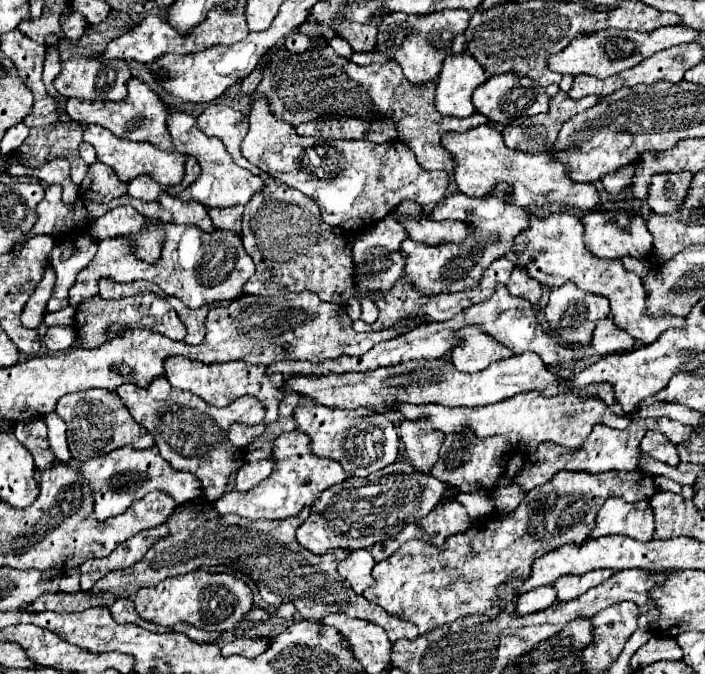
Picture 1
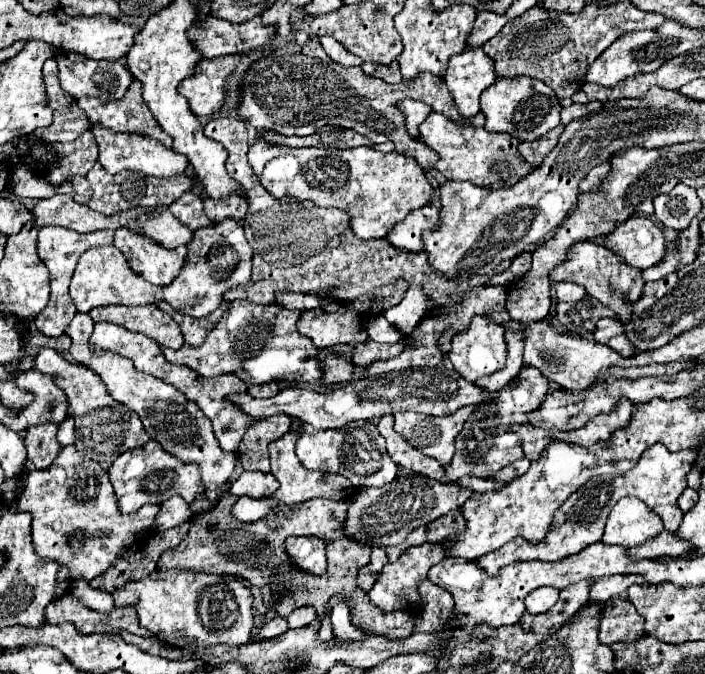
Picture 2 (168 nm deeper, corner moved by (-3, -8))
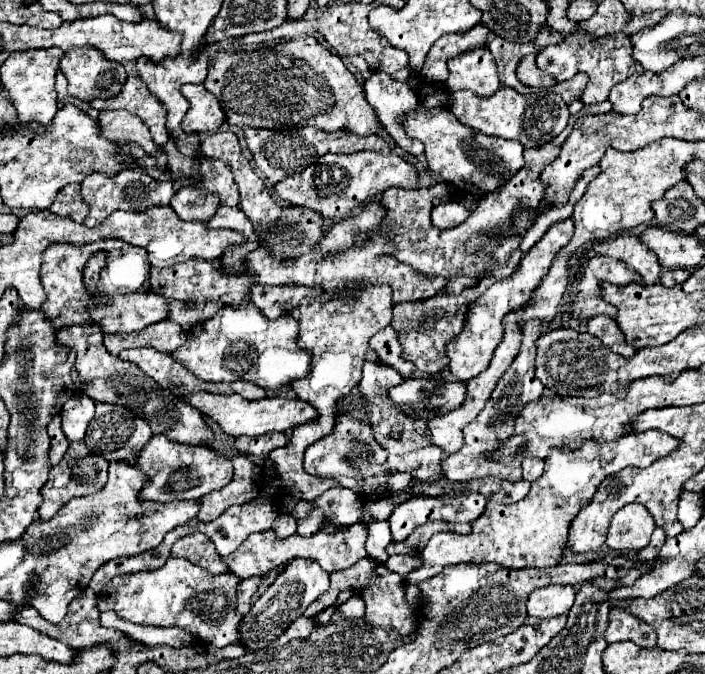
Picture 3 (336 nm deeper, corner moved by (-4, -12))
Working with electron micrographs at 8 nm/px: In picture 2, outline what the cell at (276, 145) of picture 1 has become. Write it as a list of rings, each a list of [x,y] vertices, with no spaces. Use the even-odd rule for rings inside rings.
[[[257,138],[249,150],[249,164],[261,186],[275,198],[293,196],[299,200],[311,200],[321,208],[347,210],[353,216],[353,232],[363,240],[385,238],[411,210],[429,204],[433,194],[417,160],[395,150],[385,154],[367,146],[349,150],[287,148],[271,146]]]

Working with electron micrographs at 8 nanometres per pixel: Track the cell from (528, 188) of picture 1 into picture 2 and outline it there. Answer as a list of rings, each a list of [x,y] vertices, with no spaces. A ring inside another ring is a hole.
[[[431,112],[427,120],[419,126],[421,140],[439,154],[437,170],[447,180],[467,180],[481,188],[509,188],[533,172],[533,166],[527,164],[517,152],[519,140],[509,134],[493,134],[485,128],[461,126],[439,112]]]

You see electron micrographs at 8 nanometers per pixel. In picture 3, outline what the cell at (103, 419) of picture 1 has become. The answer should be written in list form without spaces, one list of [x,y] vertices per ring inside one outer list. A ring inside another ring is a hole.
[[[96,402],[96,416],[88,424],[84,444],[90,448],[90,452],[112,462],[112,460],[126,460],[132,454],[138,454],[148,444],[150,436],[152,436],[152,432],[148,428],[148,424],[142,418],[138,418],[130,408],[114,406],[108,402]]]

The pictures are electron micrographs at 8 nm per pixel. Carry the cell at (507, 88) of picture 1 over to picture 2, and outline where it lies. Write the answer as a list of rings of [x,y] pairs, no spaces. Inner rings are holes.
[[[517,76],[517,78],[499,78],[481,94],[481,112],[485,114],[485,130],[489,132],[507,132],[521,142],[539,140],[549,130],[559,124],[561,104],[555,92],[541,80]]]

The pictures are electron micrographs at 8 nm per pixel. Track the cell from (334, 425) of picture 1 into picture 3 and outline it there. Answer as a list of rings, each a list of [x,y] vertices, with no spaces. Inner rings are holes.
[[[342,416],[342,420],[336,422],[330,436],[314,442],[304,452],[304,468],[310,474],[316,474],[320,478],[334,478],[340,486],[350,488],[352,492],[358,492],[358,496],[370,496],[376,488],[386,486],[390,480],[390,470],[386,468],[386,450],[378,446],[378,442],[372,436],[372,428],[368,422],[354,418],[354,416]]]

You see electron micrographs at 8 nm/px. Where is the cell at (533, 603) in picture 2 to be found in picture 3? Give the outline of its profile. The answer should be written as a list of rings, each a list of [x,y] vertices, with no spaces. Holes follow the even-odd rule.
[[[544,586],[528,598],[528,616],[552,618],[568,612],[574,604],[574,586]]]

